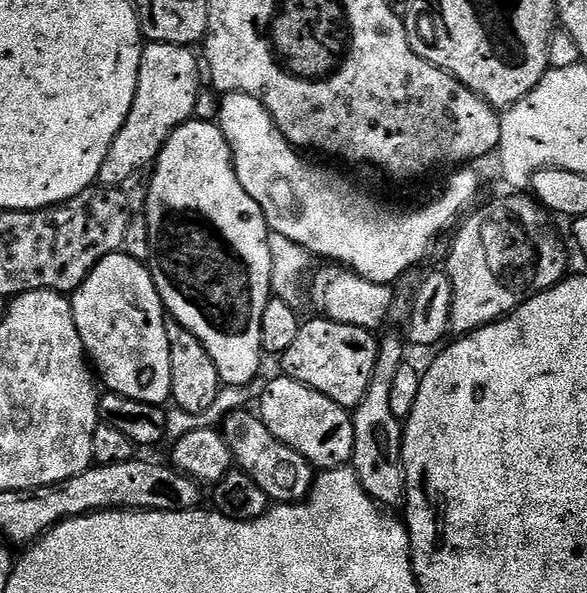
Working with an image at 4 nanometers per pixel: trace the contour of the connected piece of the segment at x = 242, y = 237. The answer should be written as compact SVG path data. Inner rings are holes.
M200 119L187 120L185 124L178 126L178 130L174 130L174 134L160 151L160 157L156 159L155 165L151 169L151 172L153 171L152 181L148 184L148 197L145 198L144 208L142 208L142 214L148 219L150 226L150 246L152 247L150 271L154 278L154 286L164 303L165 313L180 323L183 328L190 330L190 334L194 334L194 338L198 338L198 342L202 342L202 346L206 346L206 354L210 354L210 358L214 358L214 366L218 366L221 385L228 387L229 384L232 388L244 388L259 374L260 363L266 360L266 353L262 346L262 313L266 310L268 301L274 296L272 259L268 241L270 229L258 202L254 202L254 198L250 198L250 194L246 194L246 190L242 190L242 182L238 182L236 167L232 164L232 151L219 123L212 121L211 124L208 120Z

